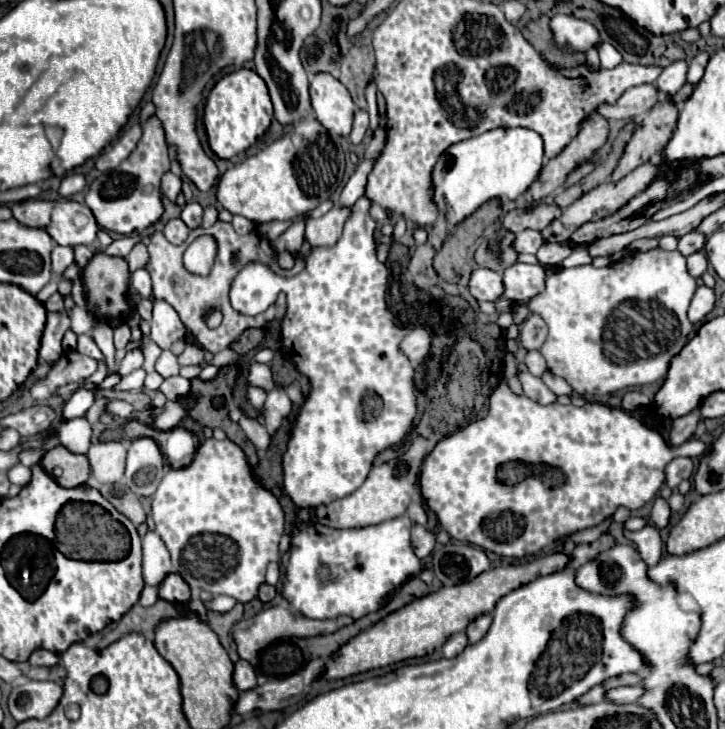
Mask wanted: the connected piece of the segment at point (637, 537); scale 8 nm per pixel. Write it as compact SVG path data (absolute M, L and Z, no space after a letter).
M647 524L645 528L633 532L633 542L637 544L637 550L639 550L641 558L647 562L647 566L655 566L661 560L663 542L661 542L661 534L655 526Z

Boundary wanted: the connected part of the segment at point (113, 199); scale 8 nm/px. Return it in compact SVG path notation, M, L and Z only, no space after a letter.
M151 116L143 126L143 136L137 142L137 148L131 152L131 156L117 168L107 170L93 180L89 192L85 194L85 204L91 208L103 230L117 234L131 234L135 230L141 232L155 224L163 214L159 182L161 176L169 170L169 166L171 162L167 156L167 144L161 122L155 116Z

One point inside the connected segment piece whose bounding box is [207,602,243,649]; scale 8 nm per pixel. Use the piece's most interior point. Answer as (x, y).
(221, 623)

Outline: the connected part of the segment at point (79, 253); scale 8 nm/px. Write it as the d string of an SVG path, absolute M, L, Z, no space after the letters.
M75 246L73 252L75 252L75 262L79 264L81 270L83 270L83 268L87 266L87 262L93 258L93 252L91 252L87 246Z

